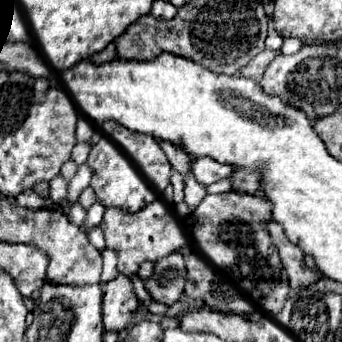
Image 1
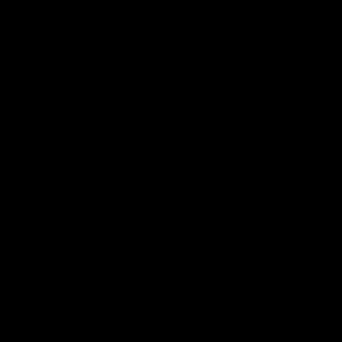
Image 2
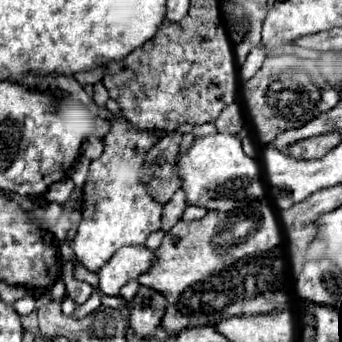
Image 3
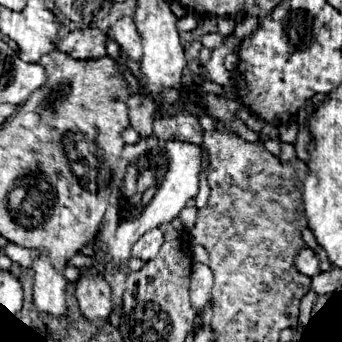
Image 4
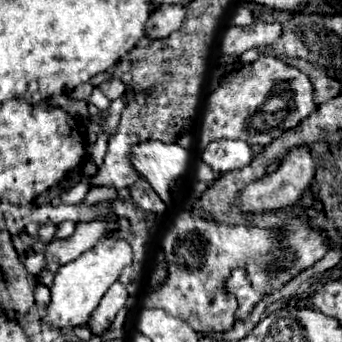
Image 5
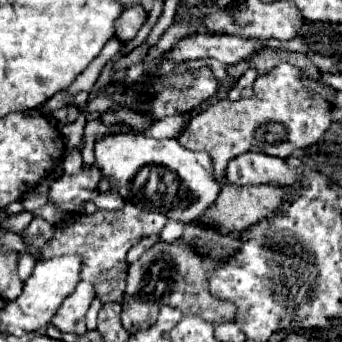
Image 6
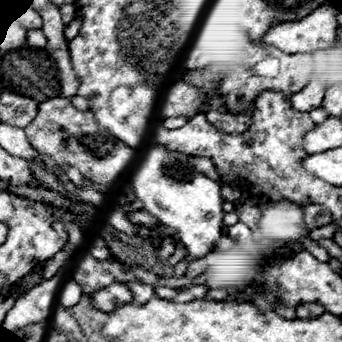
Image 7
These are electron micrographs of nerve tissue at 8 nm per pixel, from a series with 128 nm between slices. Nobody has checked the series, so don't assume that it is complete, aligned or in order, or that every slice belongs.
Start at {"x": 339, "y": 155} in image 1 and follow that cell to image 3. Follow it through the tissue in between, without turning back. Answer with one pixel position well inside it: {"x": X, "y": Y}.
{"x": 312, "y": 149}

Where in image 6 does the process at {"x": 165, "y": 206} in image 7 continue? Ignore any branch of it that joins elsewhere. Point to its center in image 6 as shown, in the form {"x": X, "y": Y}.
{"x": 121, "y": 157}

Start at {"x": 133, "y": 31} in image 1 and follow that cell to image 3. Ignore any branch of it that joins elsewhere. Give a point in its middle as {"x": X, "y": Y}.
{"x": 185, "y": 76}

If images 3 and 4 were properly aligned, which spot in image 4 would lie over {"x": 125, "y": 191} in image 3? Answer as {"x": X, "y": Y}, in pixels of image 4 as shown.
{"x": 187, "y": 116}

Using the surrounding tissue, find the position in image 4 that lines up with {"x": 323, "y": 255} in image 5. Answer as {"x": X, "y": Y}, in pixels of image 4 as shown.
{"x": 10, "y": 243}

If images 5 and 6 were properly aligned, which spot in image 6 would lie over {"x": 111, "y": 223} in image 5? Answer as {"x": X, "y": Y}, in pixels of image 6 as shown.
{"x": 84, "y": 221}

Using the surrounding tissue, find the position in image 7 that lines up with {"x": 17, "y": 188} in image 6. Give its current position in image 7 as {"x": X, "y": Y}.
{"x": 287, "y": 258}

